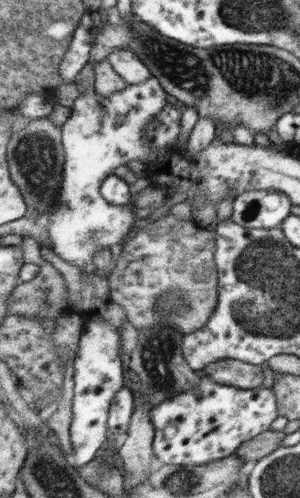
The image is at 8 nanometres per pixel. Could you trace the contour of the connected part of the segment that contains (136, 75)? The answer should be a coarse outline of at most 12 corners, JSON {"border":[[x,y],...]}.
{"border":[[127,48],[106,59],[128,85],[145,82],[151,70]]}

